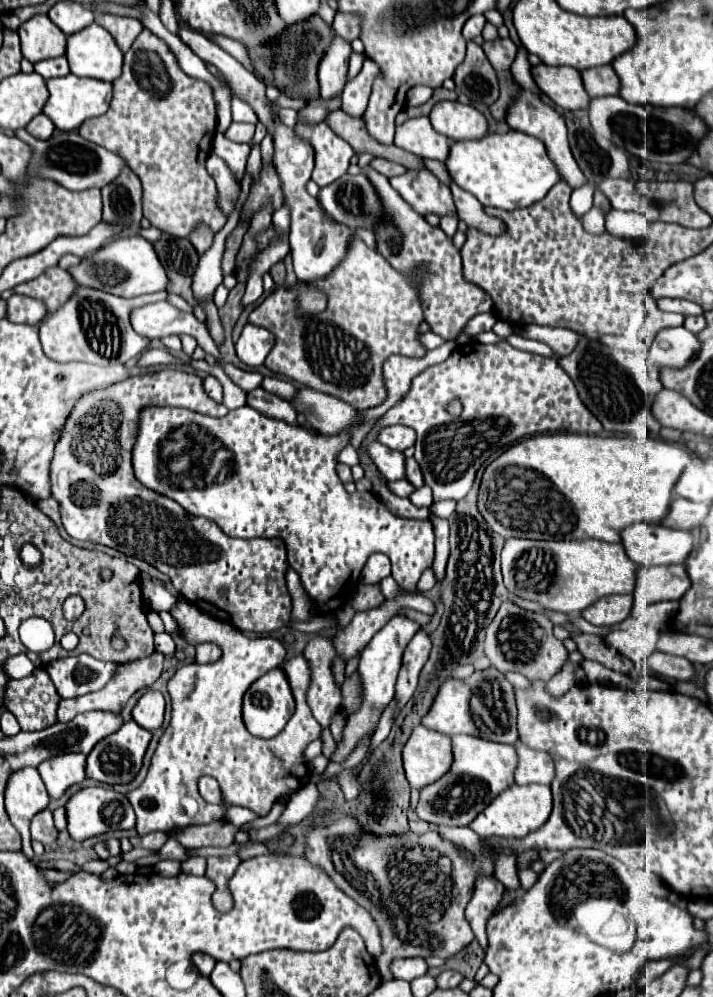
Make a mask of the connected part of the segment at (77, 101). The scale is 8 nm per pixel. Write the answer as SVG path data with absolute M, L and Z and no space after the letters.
M69 75L69 77L61 77L61 79L49 79L47 81L47 89L49 89L51 95L49 95L49 101L47 101L43 113L61 131L79 129L83 121L107 113L109 97L113 93L113 85L111 83L99 81L99 79L83 79L83 77L77 77L77 75Z

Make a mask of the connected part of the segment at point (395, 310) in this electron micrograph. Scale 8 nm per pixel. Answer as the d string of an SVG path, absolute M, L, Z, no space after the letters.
M355 237L345 261L325 279L309 283L311 287L327 295L327 309L317 315L299 313L299 285L285 287L285 277L273 277L277 285L275 291L249 315L249 323L269 329L277 339L273 351L265 359L265 365L271 371L283 373L289 379L303 383L315 391L347 401L355 409L381 405L387 397L383 381L383 361L393 353L407 357L423 357L427 353L427 349L419 341L419 325L425 321L419 297L423 275L425 271L421 269L413 271L411 275L403 275L401 271L393 269L375 249L367 247L359 237Z

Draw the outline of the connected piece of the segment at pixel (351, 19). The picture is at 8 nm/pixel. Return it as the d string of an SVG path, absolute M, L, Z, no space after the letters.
M337 12L332 24L335 34L343 37L346 41L359 38L361 31L360 17L354 14Z

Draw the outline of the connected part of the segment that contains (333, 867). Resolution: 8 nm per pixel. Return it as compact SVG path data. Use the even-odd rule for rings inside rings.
M337 817L329 823L315 825L315 829L307 835L307 859L323 873L327 873L345 895L353 897L353 901L361 903L361 907L367 909L371 917L375 917L383 941L383 953L381 957L377 957L377 969L383 981L391 979L389 963L395 957L435 955L447 959L449 955L455 955L465 945L469 945L473 939L473 931L469 927L469 921L465 919L465 907L473 895L475 873L493 873L491 857L475 857L475 863L469 863L461 859L453 845L445 841L435 829L421 837L415 833L407 833L403 837L369 837L361 833L357 821L353 821L351 817ZM415 851L419 851L419 857L411 857Z

